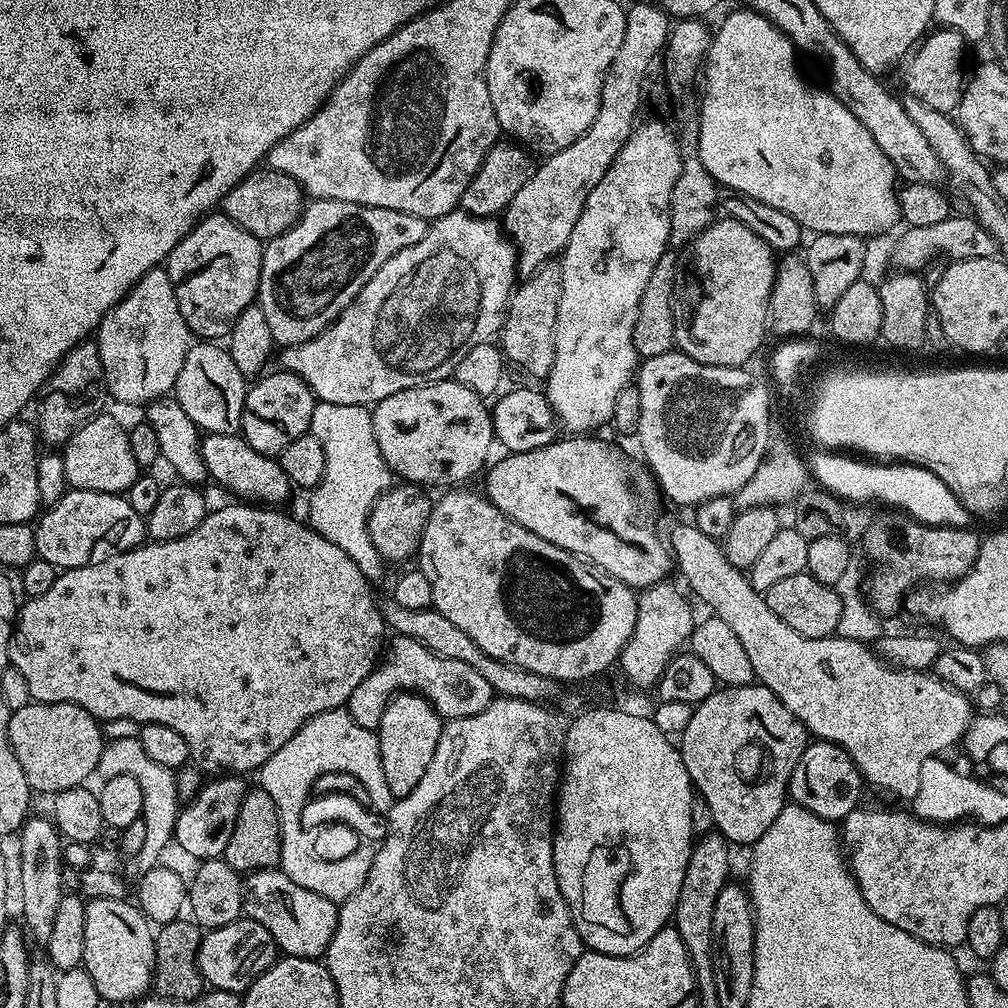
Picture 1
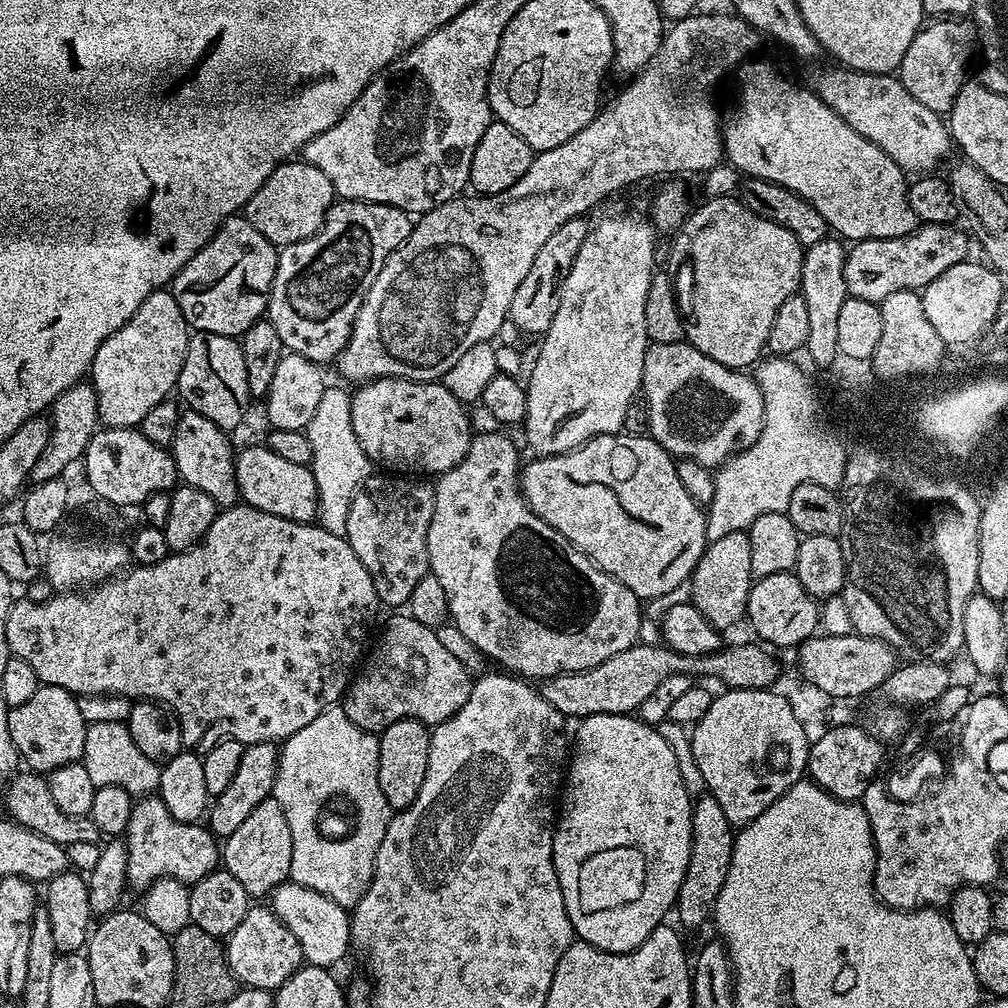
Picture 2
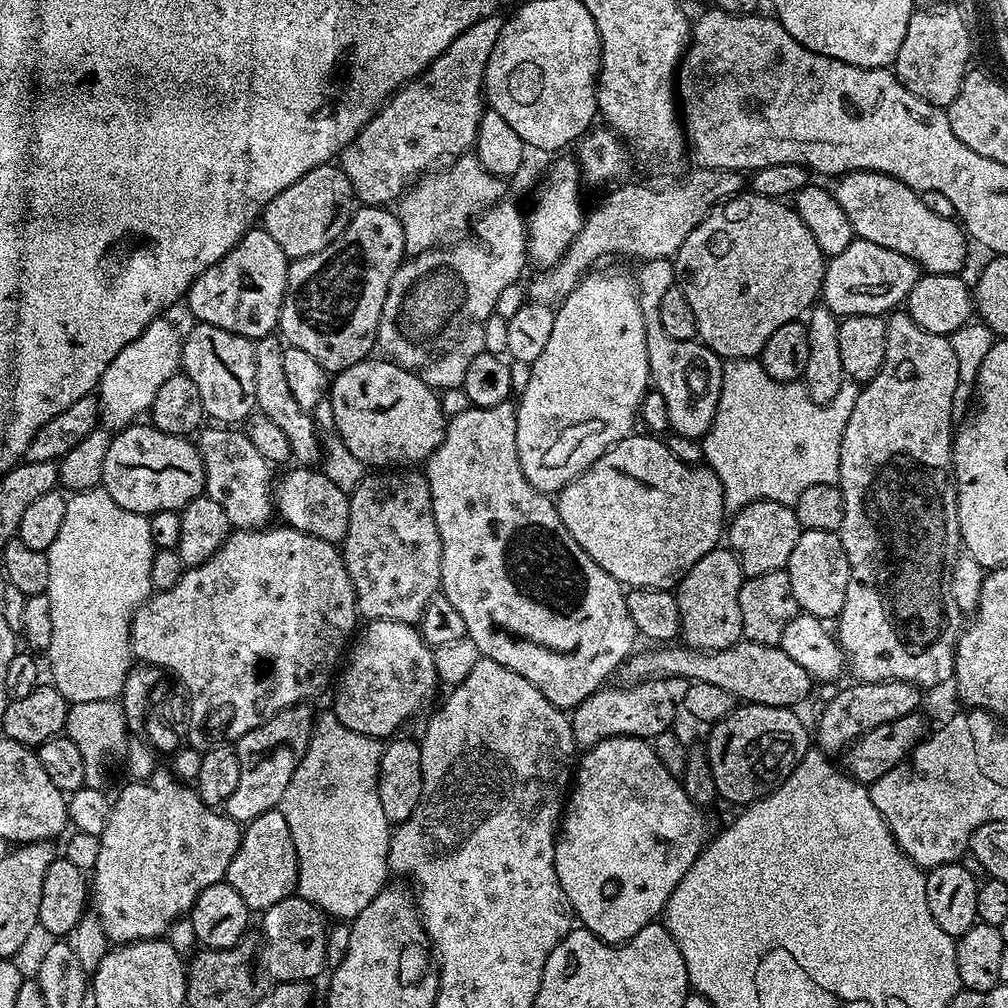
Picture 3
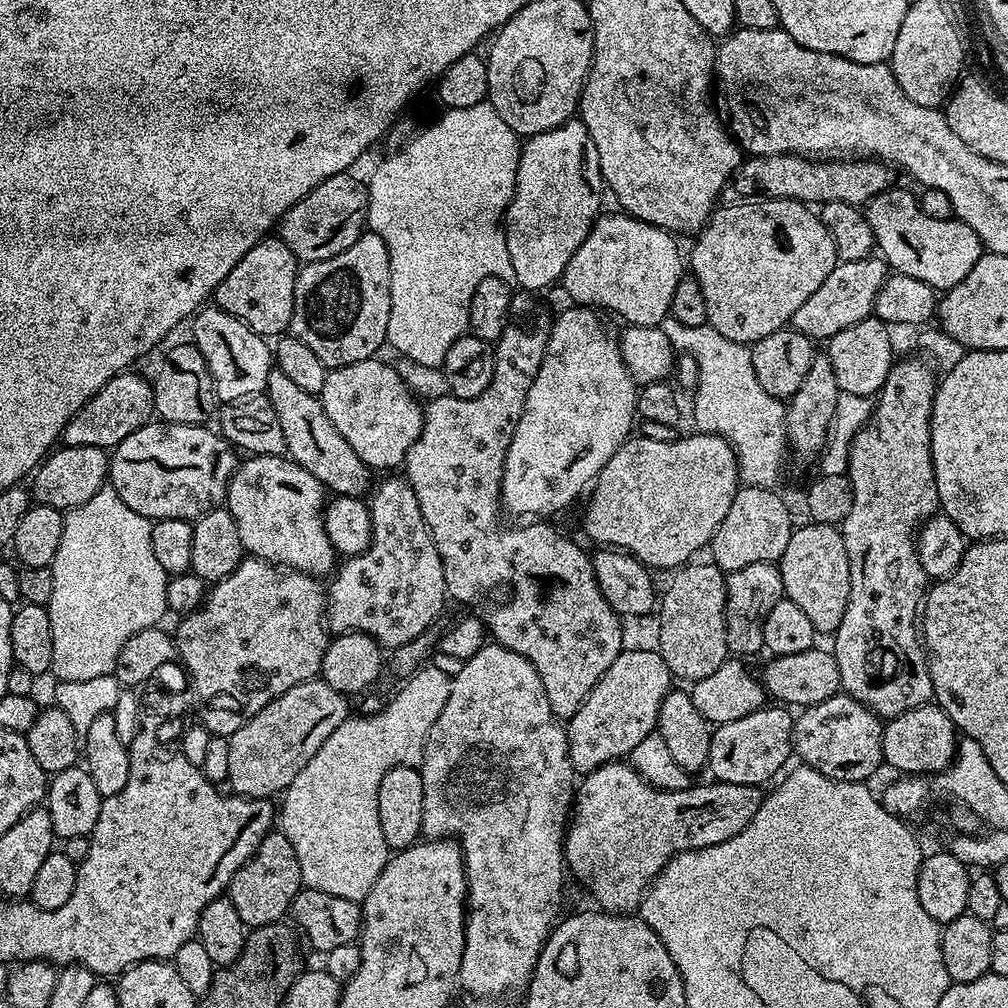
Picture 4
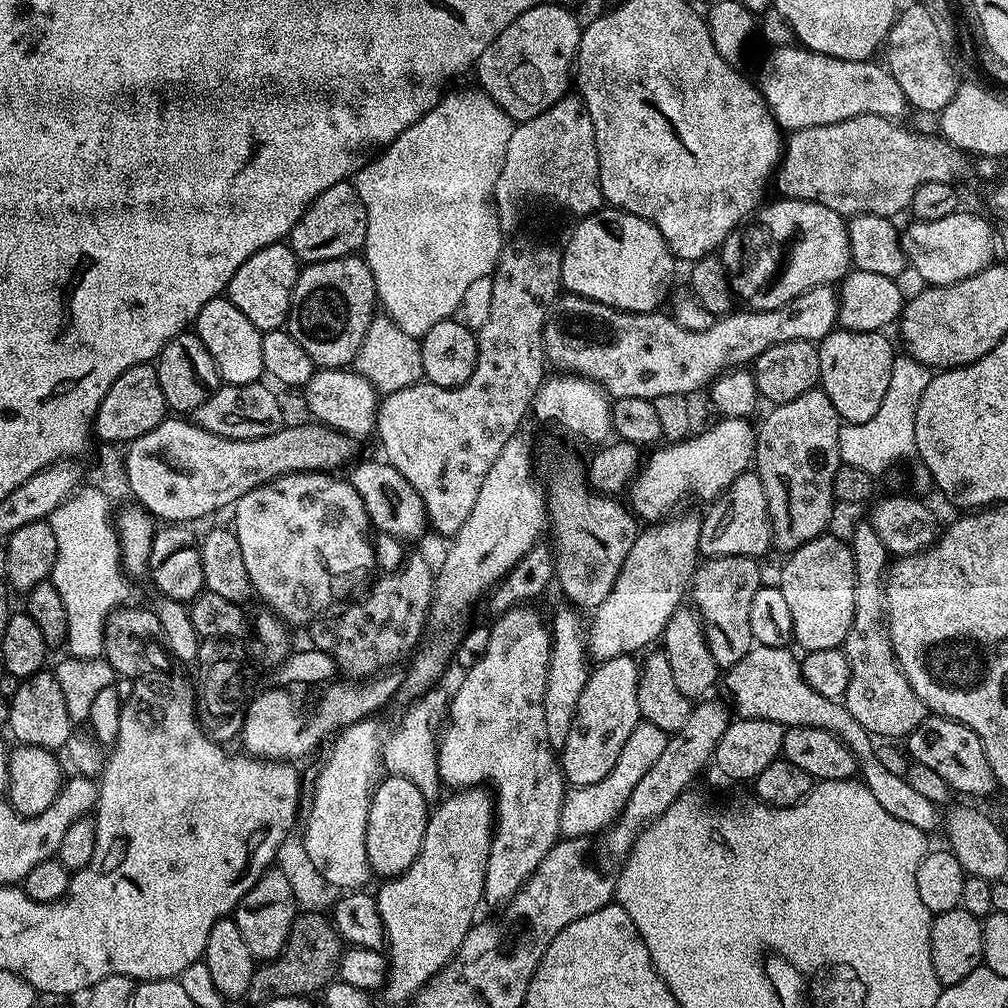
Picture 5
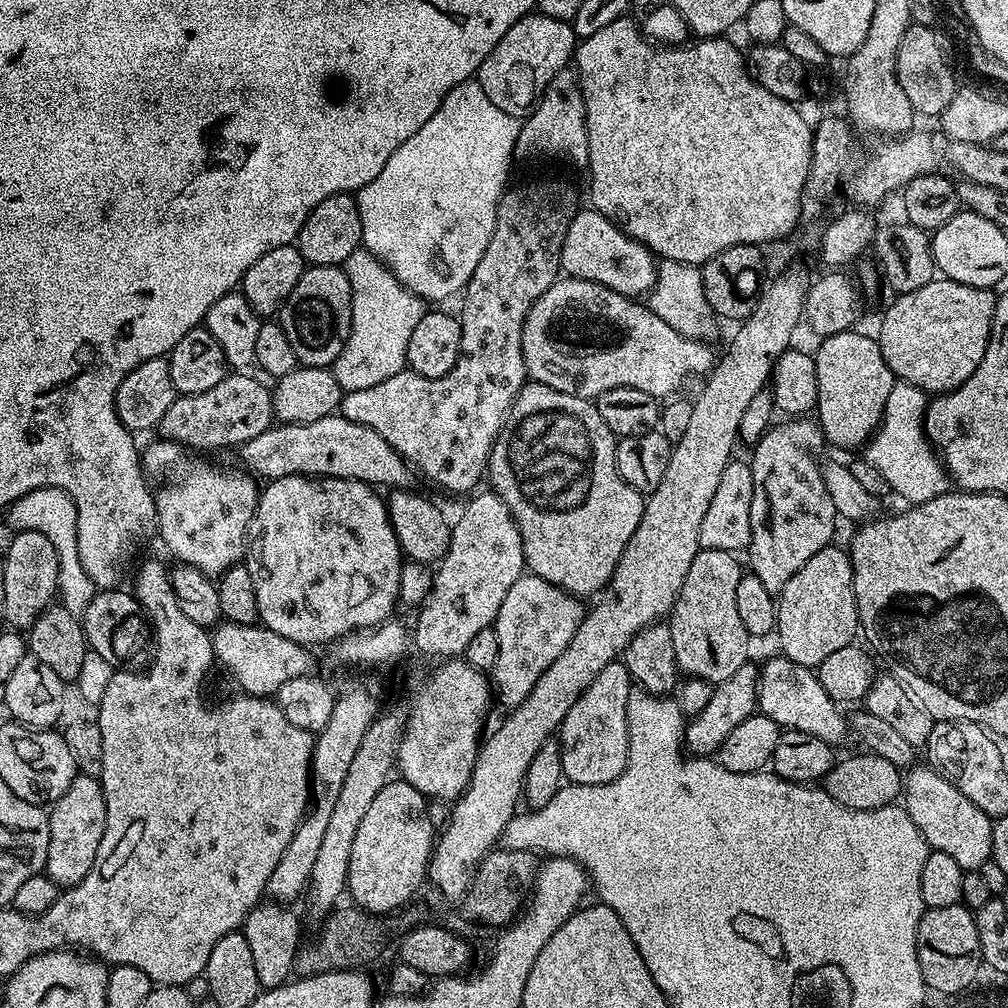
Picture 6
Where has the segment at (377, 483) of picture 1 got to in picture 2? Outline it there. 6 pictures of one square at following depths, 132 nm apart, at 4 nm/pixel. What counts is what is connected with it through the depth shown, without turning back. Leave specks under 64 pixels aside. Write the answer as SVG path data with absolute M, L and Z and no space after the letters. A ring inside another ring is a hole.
M325 387L318 407L314 409L314 418L307 426L311 470L317 484L317 510L319 527L335 536L344 536L346 518L350 514L350 502L354 494L364 484L367 476L373 475L374 465L368 459L362 442L354 435L354 422L350 422L352 398L349 389Z

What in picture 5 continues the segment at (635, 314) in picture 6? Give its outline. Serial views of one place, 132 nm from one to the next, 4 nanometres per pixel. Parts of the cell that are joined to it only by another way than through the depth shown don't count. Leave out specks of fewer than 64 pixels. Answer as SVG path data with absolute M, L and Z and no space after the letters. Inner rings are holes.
M823 284L814 290L806 290L798 298L794 298L786 306L754 312L751 310L733 311L727 316L713 319L712 325L705 332L691 332L676 324L671 315L663 311L655 312L623 312L610 306L602 306L602 302L594 302L590 298L582 298L571 294L559 297L554 311L544 324L544 355L553 369L564 374L584 376L603 387L609 397L646 398L653 401L662 394L678 394L688 396L700 387L716 379L725 370L737 366L751 365L770 346L778 346L778 342L794 342L825 340L837 327L840 319L840 297L835 287Z

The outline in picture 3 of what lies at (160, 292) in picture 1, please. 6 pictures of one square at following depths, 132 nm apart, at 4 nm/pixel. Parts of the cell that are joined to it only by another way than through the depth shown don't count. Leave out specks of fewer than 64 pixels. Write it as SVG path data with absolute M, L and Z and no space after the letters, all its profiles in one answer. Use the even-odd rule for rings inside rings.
M157 318L150 322L142 334L134 342L130 342L106 366L106 374L102 374L98 385L98 399L102 413L103 426L97 426L78 446L74 446L59 461L60 479L58 481L61 489L75 494L85 492L88 488L95 488L101 483L102 462L106 458L108 444L112 441L114 432L133 422L139 421L140 416L151 409L154 402L154 394L158 394L162 382L166 378L177 375L181 367L180 350L182 347L182 332L179 332L170 321L165 318Z

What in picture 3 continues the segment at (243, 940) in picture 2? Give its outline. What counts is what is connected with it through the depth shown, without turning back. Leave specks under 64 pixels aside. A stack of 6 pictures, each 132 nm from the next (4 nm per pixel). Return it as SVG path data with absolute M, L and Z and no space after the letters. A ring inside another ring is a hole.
M293 894L282 898L282 902L274 902L274 906L270 906L259 917L260 928L264 931L264 940L262 936L262 968L265 973L268 972L273 976L273 981L285 984L286 982L294 982L302 980L305 982L315 981L315 976L319 974L323 968L326 968L328 959L328 929L329 925L324 924L326 921L325 913L315 908L310 902L306 902L298 894Z

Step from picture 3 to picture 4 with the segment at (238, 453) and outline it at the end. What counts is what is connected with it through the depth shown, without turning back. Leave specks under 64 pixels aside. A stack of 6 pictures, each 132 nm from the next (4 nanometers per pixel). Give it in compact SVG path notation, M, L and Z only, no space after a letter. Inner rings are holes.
M252 454L247 459L248 461L245 464L243 461L232 475L226 497L228 513L234 518L234 526L238 526L238 538L242 538L245 553L249 557L265 560L268 564L277 565L285 570L305 572L308 576L317 578L324 578L324 575L327 577L337 563L338 553L332 547L324 529L326 505L324 485L318 482L318 478L314 478L314 474L310 474L310 470L302 470L302 466L298 466L287 455Z

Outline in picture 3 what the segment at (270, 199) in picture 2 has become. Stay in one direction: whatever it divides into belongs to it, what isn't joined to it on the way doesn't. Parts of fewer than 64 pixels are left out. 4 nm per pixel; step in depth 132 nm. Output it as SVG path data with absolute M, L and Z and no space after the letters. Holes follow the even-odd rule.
M329 162L302 174L302 178L298 178L298 182L294 182L294 186L286 186L286 190L282 190L282 194L273 198L264 207L262 227L270 234L270 238L274 238L274 242L278 242L278 246L282 246L282 250L289 258L301 260L304 256L318 254L318 250L326 250L326 246L330 246L330 242L334 242L334 238L338 238L338 234L342 234L342 230L346 230L353 211L354 197L350 178L346 178L346 174L339 166Z

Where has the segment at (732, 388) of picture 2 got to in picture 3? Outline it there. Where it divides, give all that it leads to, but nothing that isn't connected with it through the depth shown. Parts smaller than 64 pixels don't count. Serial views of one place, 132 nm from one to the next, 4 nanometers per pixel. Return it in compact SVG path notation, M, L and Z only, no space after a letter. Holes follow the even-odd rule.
M667 259L650 260L639 265L638 292L640 309L648 335L650 380L655 391L666 398L668 426L672 432L683 436L702 438L708 433L718 406L722 390L724 364L721 357L709 354L708 347L699 342L678 342L662 334L662 322L658 318L658 306L662 306L662 294L674 286L674 268Z

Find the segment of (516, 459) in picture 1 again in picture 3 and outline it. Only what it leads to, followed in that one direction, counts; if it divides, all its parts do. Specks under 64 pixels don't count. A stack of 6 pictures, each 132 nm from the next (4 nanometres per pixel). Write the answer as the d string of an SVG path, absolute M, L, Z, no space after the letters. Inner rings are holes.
M633 434L620 440L581 476L575 476L555 497L556 509L574 542L621 586L672 590L698 558L721 543L726 528L724 491L711 468L683 464L670 454L663 439L643 435Z

